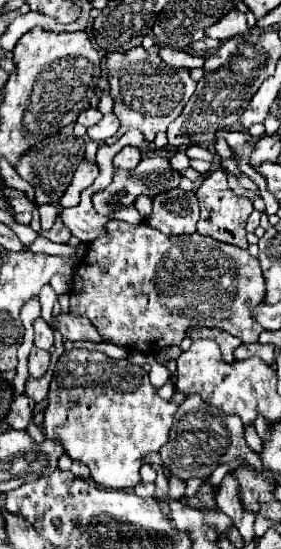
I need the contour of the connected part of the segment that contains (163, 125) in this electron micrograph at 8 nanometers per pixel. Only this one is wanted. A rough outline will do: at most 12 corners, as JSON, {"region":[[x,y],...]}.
{"region":[[160,46],[106,56],[120,130],[152,142],[196,82],[164,66]]}

